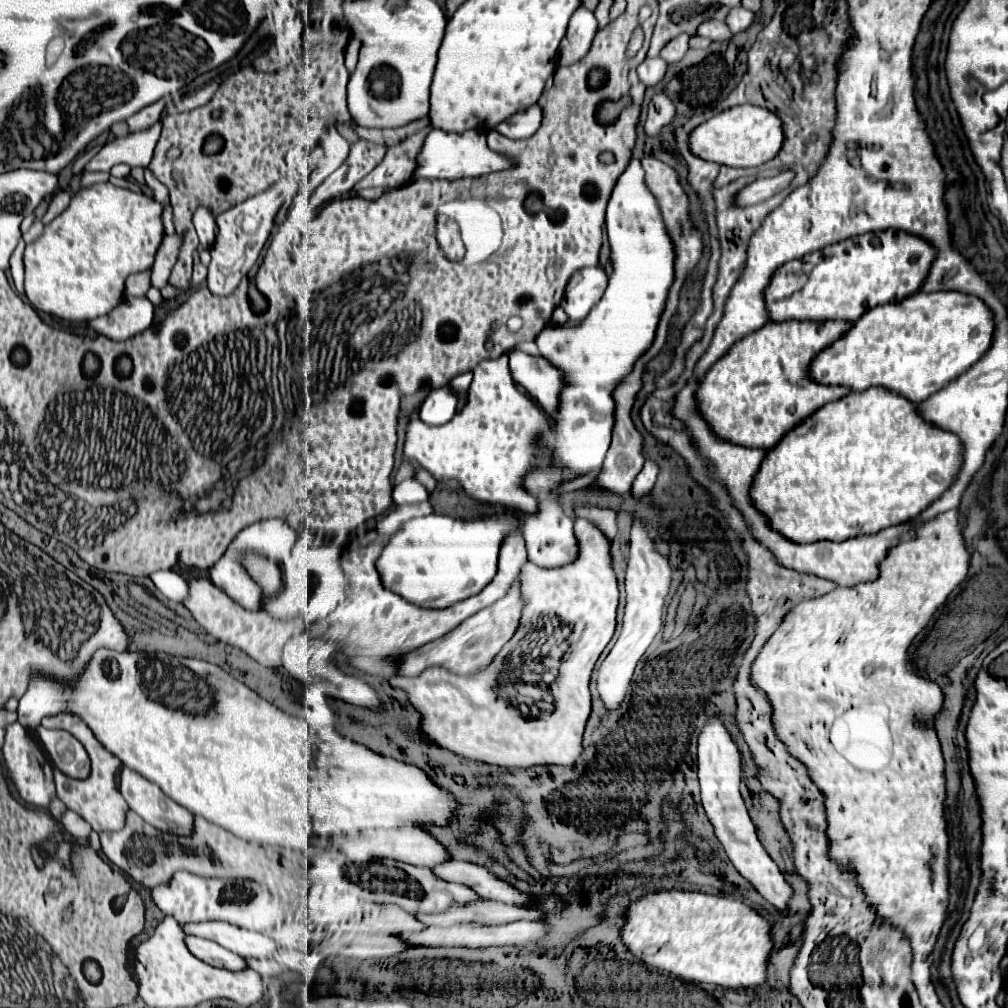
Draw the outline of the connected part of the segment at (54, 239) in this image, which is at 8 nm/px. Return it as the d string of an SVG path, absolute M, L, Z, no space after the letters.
M109 182L83 188L71 200L69 208L47 224L43 234L25 248L25 296L29 304L39 312L69 322L89 322L109 314L123 298L125 278L153 266L155 252L165 236L161 214L163 204L145 194L135 194Z

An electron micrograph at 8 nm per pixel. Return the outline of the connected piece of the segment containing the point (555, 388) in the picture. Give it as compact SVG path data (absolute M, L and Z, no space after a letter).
M513 352L509 356L509 370L511 370L511 376L517 384L521 384L533 400L537 400L537 404L547 412L547 414L553 414L555 412L555 404L559 404L557 400L557 394L559 390L563 388L563 380L561 380L561 374L555 366L551 366L543 356L529 356L525 352Z

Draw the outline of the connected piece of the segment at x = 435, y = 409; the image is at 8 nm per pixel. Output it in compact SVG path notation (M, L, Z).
M449 386L435 388L421 404L421 420L427 422L429 426L443 426L453 418L455 406L457 406L457 396L451 392Z

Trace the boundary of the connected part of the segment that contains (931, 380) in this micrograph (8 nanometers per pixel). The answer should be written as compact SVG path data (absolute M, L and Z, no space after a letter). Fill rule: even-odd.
M951 292L951 294L913 294L913 296L907 296L901 302L883 304L883 306L877 306L875 310L869 310L867 314L863 314L839 340L829 344L825 350L821 350L811 360L811 364L809 364L809 368L811 368L809 378L819 382L819 384L823 384L823 386L847 386L851 390L867 390L867 388L873 388L873 386L875 388L885 388L885 390L891 390L893 394L899 394L899 396L907 398L913 404L919 404L919 402L927 400L931 394L935 394L935 390L941 390L947 382L951 382L951 378L963 374L963 370L973 366L975 360L979 360L987 352L987 346L991 346L991 334L993 334L991 312L987 310L987 306L979 298L971 298L969 294L955 294L955 292Z

